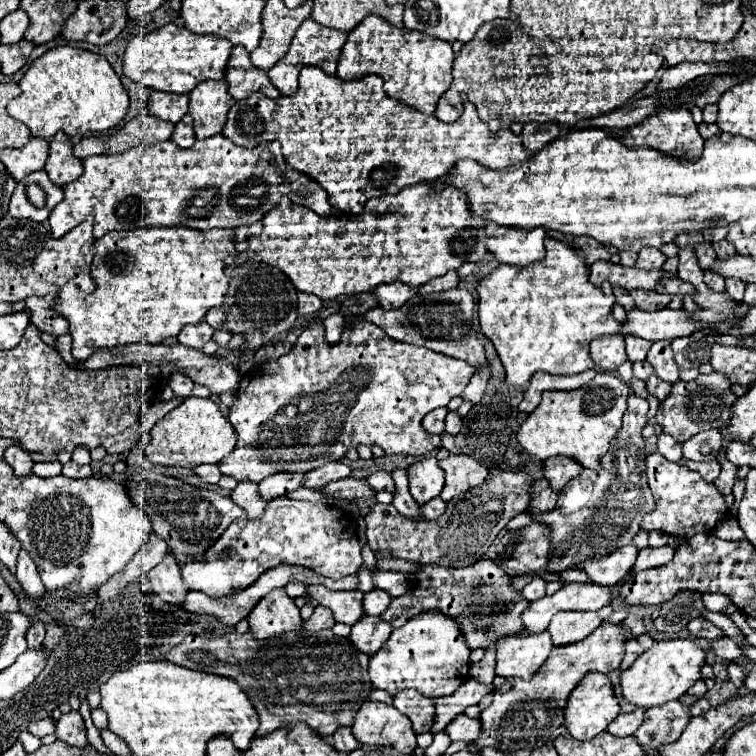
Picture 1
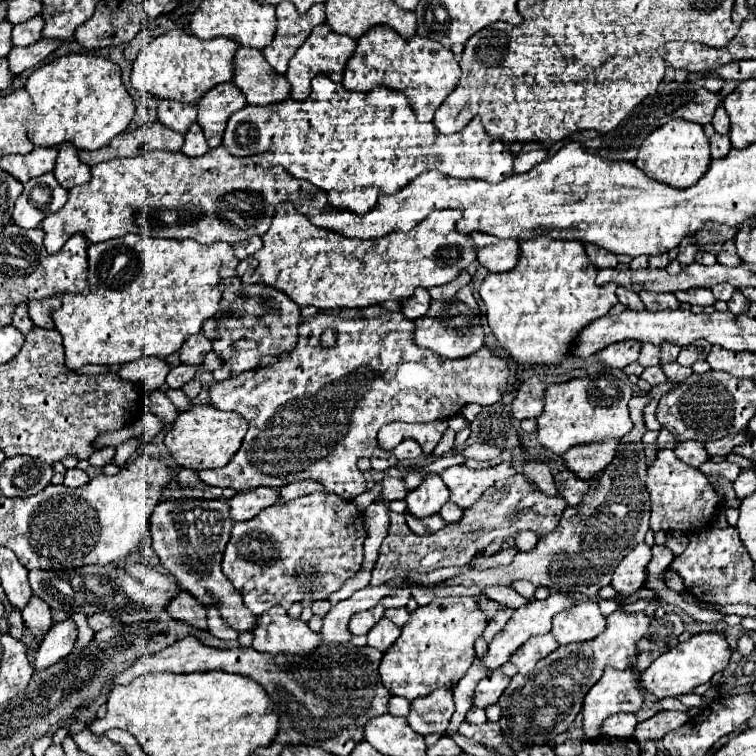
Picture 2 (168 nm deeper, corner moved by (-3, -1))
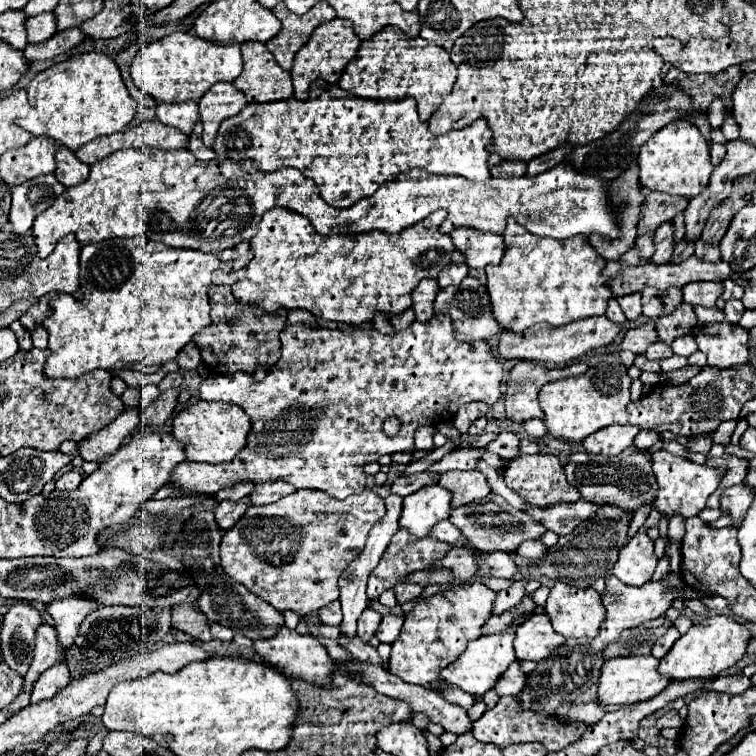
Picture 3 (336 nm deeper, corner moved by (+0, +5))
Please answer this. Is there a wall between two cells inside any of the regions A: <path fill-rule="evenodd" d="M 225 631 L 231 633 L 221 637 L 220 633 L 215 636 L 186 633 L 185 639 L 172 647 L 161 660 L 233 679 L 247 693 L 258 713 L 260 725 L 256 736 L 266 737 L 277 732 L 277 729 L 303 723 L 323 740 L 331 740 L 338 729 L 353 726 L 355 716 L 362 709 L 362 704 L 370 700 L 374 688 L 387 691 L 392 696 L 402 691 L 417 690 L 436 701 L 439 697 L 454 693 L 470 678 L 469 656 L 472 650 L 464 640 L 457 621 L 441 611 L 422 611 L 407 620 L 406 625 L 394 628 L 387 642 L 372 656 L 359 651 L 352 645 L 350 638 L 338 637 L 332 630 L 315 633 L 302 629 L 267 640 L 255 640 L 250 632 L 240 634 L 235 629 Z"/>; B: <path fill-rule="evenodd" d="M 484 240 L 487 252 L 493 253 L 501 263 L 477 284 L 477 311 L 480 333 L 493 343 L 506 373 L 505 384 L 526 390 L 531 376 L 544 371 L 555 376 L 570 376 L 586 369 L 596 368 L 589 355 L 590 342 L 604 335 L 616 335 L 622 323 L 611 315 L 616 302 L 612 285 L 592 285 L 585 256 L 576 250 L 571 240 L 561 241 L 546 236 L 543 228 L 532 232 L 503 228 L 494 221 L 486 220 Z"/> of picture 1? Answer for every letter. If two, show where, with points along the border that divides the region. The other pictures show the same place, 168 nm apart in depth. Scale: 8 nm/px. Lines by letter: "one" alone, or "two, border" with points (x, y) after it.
A: two, border (370, 656), (367, 670), (368, 677), (374, 687)
B: two, border (546, 236), (543, 239), (545, 253), (540, 259), (524, 265), (501, 264)

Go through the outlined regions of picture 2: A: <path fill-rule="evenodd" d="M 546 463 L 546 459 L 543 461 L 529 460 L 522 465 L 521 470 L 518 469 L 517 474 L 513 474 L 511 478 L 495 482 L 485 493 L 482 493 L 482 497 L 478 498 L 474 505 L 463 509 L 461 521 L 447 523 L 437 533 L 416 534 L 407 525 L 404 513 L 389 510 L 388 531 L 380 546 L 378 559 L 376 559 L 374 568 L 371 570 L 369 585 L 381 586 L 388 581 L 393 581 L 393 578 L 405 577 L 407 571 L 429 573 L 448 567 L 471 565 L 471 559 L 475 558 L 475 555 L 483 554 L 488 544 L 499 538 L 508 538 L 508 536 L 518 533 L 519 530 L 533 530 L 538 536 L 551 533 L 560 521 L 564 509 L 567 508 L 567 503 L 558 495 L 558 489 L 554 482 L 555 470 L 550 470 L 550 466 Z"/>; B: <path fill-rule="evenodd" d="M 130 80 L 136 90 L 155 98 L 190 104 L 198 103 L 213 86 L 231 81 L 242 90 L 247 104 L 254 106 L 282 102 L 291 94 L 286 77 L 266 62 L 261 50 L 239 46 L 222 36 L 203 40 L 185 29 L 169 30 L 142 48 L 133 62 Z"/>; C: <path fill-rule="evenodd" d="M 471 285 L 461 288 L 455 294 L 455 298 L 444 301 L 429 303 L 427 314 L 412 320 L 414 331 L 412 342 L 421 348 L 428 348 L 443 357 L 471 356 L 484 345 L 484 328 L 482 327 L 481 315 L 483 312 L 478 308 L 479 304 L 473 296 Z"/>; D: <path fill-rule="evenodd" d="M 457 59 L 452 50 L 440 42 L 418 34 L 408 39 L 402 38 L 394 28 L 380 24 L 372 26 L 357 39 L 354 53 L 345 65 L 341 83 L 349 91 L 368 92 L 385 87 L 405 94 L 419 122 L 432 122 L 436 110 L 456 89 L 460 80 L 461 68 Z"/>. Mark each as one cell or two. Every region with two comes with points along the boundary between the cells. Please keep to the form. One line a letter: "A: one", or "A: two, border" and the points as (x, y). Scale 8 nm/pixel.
A: two, border (521, 470), (539, 490), (550, 495), (557, 495)
B: two, border (239, 46), (233, 54), (232, 80)
C: one
D: one

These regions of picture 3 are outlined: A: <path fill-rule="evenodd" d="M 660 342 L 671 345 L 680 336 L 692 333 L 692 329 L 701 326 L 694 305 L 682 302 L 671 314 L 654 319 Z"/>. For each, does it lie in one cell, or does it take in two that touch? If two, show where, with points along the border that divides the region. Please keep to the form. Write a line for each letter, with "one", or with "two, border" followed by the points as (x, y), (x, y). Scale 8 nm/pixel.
A: one

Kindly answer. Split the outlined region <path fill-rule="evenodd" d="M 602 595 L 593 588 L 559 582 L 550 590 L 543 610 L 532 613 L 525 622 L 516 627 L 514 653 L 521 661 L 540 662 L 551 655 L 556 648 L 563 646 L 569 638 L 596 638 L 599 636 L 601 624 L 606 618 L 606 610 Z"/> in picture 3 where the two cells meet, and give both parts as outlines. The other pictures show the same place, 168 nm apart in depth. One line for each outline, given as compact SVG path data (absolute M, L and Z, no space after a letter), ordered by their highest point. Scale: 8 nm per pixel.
M559 582L550 590L546 605L543 611L551 619L555 632L561 634L565 639L569 638L596 638L599 636L601 624L606 618L606 610L602 595L593 588L580 588L580 586Z
M537 610L516 627L514 653L521 661L540 662L564 642L565 637L555 632L546 612Z

